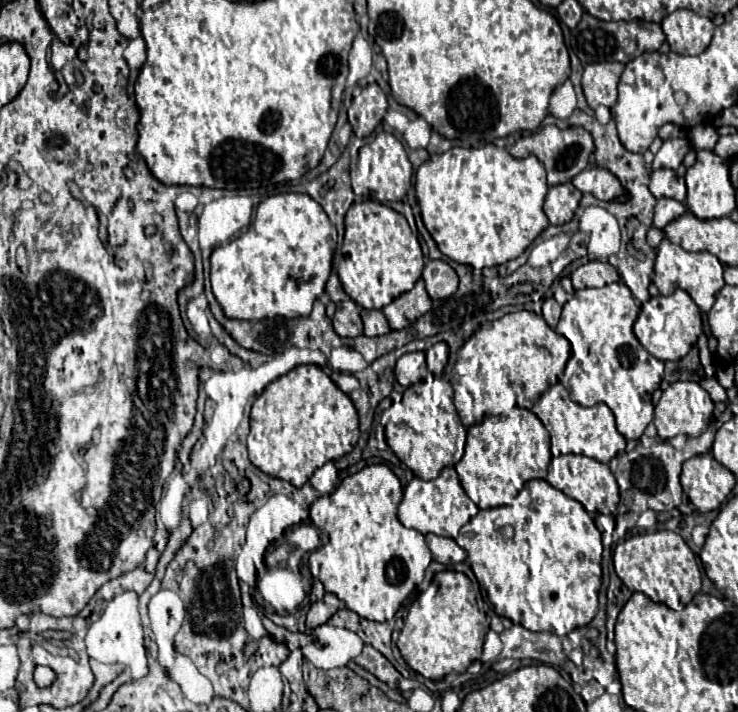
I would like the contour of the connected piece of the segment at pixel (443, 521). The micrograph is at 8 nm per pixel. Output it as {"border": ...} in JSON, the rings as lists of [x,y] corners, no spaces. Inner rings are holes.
{"border":[[[453,466],[445,468],[435,480],[413,478],[407,484],[405,496],[399,504],[399,520],[403,526],[419,530],[421,534],[433,532],[437,536],[447,536],[447,538],[455,538],[459,534],[461,526],[465,526],[477,512],[479,512],[479,508],[475,506],[473,500],[469,500],[469,496],[461,488],[459,476]]]}

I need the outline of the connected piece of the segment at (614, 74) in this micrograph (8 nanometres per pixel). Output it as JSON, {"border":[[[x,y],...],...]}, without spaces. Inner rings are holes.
{"border":[[[597,62],[583,70],[581,86],[587,104],[595,110],[597,106],[611,108],[617,102],[617,84],[623,72],[621,62]]]}

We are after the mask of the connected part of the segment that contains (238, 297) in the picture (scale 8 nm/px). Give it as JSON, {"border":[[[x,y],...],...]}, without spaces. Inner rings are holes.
{"border":[[[285,192],[265,198],[257,212],[255,220],[245,234],[231,240],[231,244],[219,246],[211,254],[211,286],[213,294],[219,300],[227,316],[239,320],[263,320],[275,316],[307,316],[313,302],[325,292],[325,282],[331,272],[331,260],[337,246],[337,230],[329,222],[321,204],[315,202],[309,194]]]}

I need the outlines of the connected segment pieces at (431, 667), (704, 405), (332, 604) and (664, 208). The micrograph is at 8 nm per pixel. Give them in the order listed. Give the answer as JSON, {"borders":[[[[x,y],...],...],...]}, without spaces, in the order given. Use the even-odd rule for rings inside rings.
{"borders":[[[[443,570],[433,576],[429,588],[421,592],[421,596],[413,602],[409,608],[409,614],[405,618],[405,626],[401,630],[401,636],[397,640],[397,648],[401,650],[401,656],[405,662],[419,672],[421,676],[429,680],[441,680],[447,674],[459,674],[469,668],[471,662],[481,660],[483,652],[483,640],[489,630],[489,618],[487,612],[489,605],[483,600],[478,583],[474,583],[463,572],[455,570]]],[[[675,382],[667,390],[663,390],[659,404],[655,406],[655,426],[661,440],[671,440],[677,434],[685,436],[701,436],[707,430],[707,422],[713,414],[713,400],[707,390],[697,382]]],[[[325,594],[321,600],[311,604],[311,610],[307,614],[307,628],[317,628],[325,624],[341,606],[341,600],[333,594]]],[[[661,198],[655,206],[655,218],[653,218],[653,226],[655,228],[665,228],[669,222],[673,222],[675,218],[683,216],[687,212],[683,202],[677,200],[669,200],[669,198]]]]}

